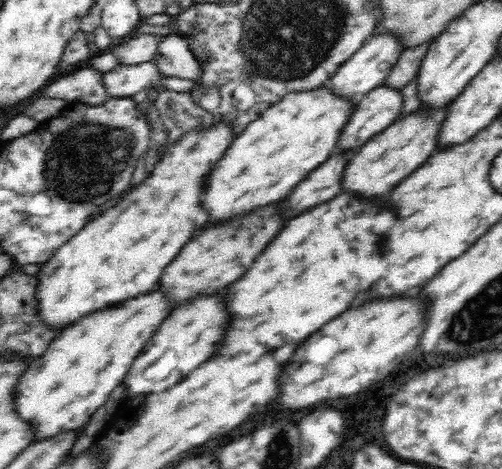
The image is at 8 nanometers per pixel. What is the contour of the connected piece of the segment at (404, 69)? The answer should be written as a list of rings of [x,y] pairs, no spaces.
[[[432,41],[413,48],[406,48],[406,51],[400,55],[398,63],[394,65],[394,69],[392,69],[392,73],[390,73],[384,85],[392,86],[394,89],[402,89],[417,77],[431,43]]]

